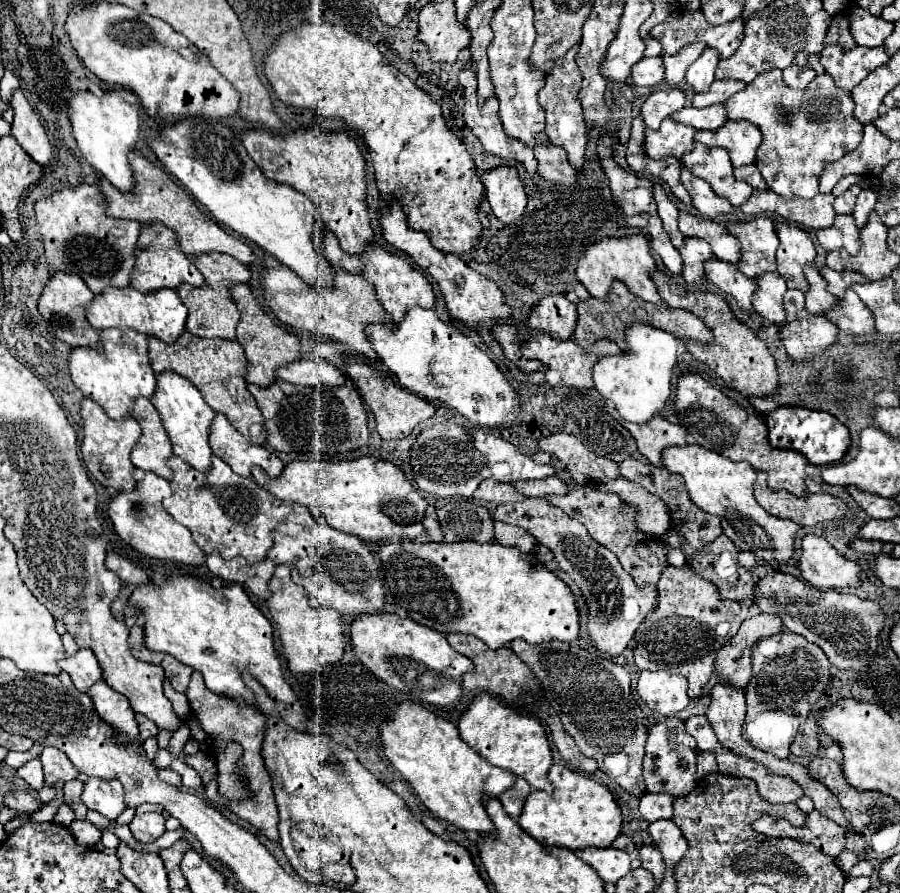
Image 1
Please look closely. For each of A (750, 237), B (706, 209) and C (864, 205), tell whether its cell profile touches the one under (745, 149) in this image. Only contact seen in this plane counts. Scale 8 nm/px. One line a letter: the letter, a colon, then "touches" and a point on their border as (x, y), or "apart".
A: apart
B: apart
C: apart

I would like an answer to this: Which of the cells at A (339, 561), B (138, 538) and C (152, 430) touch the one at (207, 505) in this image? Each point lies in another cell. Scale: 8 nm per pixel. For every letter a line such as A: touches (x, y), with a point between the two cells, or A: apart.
A: touches (274, 527)
B: touches (180, 522)
C: touches (168, 466)

